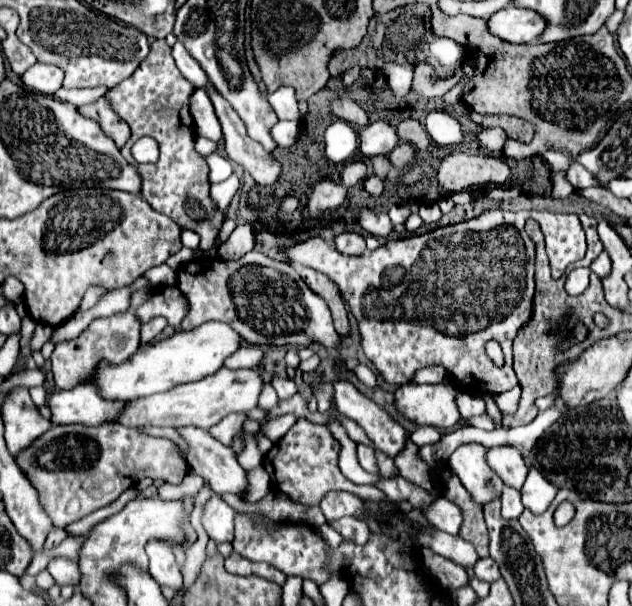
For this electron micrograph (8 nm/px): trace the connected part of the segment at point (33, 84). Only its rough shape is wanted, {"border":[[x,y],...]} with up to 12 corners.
{"border":[[33,64],[21,82],[25,90],[53,96],[61,88],[63,70]]}

